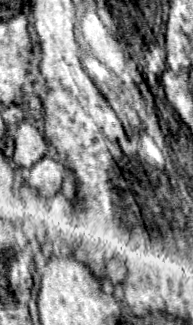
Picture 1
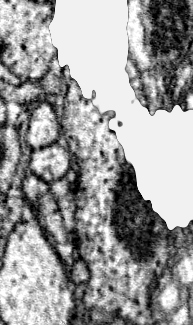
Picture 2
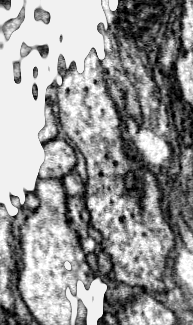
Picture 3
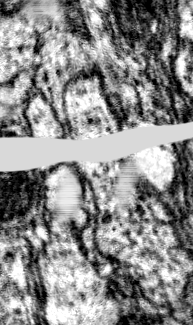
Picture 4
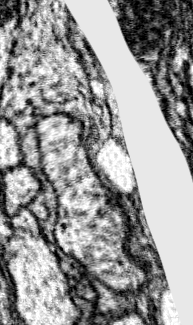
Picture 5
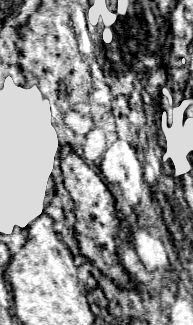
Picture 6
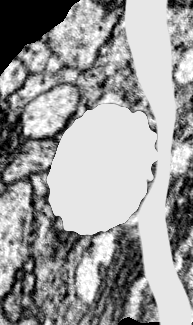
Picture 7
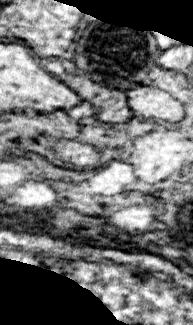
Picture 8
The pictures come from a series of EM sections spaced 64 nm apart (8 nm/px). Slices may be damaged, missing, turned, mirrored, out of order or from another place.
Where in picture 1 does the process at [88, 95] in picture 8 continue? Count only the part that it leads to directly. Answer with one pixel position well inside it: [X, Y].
[47, 176]

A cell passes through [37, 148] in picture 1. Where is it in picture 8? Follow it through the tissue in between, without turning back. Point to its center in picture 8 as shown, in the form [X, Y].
[145, 102]

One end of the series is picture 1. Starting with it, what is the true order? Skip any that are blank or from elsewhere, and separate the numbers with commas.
1, 2, 3, 4, 5, 6, 7, 8

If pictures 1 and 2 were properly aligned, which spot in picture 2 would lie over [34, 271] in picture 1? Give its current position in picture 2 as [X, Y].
[1, 247]

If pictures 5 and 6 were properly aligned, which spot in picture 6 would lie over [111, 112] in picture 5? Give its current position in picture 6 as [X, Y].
[121, 116]

